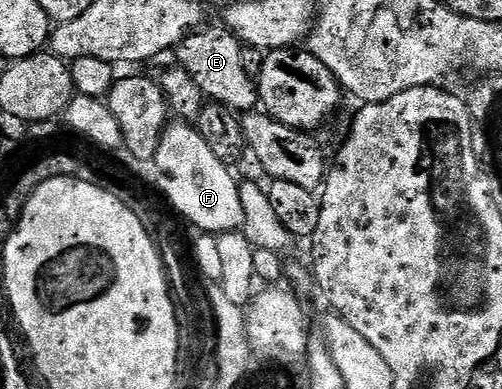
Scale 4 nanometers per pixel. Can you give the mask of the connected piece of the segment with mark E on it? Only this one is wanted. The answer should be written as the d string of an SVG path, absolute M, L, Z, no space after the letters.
M226 27L219 29L200 28L190 33L177 46L177 64L201 87L204 98L227 106L232 111L251 111L260 104L259 90L256 82L241 67L240 56L242 44L238 37Z

